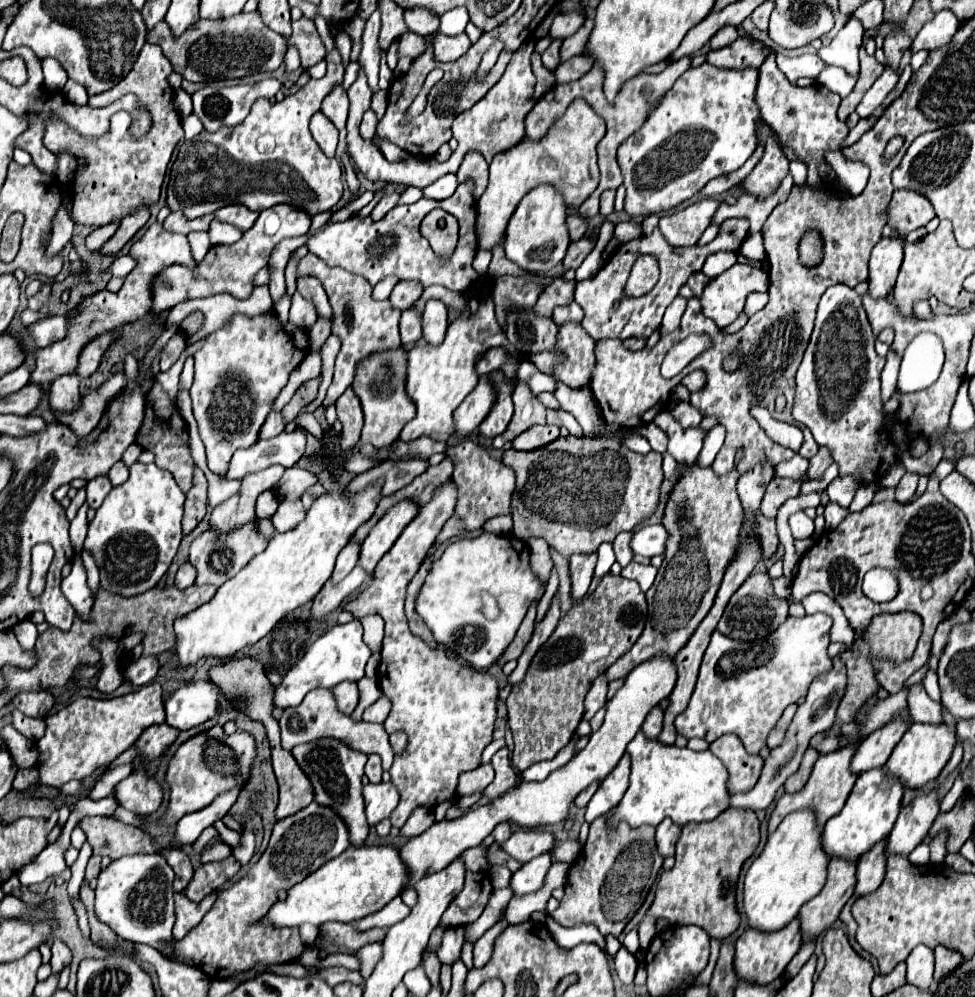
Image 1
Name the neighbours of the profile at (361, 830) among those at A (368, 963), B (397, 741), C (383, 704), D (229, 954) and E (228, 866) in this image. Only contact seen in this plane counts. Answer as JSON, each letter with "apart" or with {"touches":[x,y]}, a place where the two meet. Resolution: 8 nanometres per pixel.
{"A":"apart","B":"apart","C":"apart","D":{"touches":[339,815]},"E":"apart"}

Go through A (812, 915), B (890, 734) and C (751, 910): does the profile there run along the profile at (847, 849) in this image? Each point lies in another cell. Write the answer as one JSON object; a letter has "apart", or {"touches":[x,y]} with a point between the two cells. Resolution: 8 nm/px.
{"A":{"touches":[843,859]},"B":{"touches":[871,769]},"C":{"touches":[822,845]}}

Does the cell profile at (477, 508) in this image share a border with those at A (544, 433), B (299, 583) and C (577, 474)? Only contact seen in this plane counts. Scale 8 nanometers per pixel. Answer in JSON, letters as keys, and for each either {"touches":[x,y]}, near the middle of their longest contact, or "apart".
{"A":"apart","B":"apart","C":{"touches":[514,483]}}

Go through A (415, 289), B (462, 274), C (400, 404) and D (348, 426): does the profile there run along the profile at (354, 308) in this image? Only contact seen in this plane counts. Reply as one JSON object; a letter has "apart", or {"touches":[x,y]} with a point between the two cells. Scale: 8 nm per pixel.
{"A":{"touches":[392,306]},"B":{"touches":[342,268]},"C":{"touches":[368,357]},"D":{"touches":[341,394]}}

